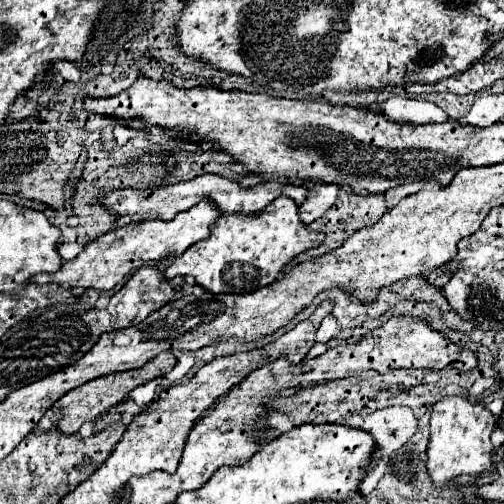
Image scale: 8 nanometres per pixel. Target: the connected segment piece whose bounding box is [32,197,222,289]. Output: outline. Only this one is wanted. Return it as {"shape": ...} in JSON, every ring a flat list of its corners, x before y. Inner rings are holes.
{"shape":[[204,197,192,209,178,213,172,221,144,219,140,223,130,223,130,225,112,229,112,231,100,235,98,239,94,239,90,245,86,245,84,251,76,259,66,261,60,271,40,273,32,281,38,283,38,285,58,283,58,285,64,285,64,287,112,289,126,275,136,271,136,267,142,267,150,261,160,261,168,255,180,255,180,253,184,253,184,249,188,249,196,241,206,239,220,215,222,215,220,207,210,197]]}

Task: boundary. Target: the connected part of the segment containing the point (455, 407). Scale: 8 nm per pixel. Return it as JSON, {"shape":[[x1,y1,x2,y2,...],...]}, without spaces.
{"shape":[[466,395,442,397,432,407,430,417,430,443,428,443,428,473,434,485,444,485,462,475,478,477,482,473,492,473,492,441,490,433,496,429,496,417,482,401,470,401]]}

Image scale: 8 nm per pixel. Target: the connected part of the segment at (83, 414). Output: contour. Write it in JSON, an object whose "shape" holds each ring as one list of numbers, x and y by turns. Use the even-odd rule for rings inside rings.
{"shape":[[164,351,164,353,158,353,154,359,150,359,144,367,140,369,130,369,130,371,120,371,120,373,110,373,106,377,100,377,100,379,94,379,94,381,88,381,76,389,72,389,70,393,66,393,64,397,60,397,60,401,56,401,56,405,52,409,60,409,62,411,62,419,58,423,60,431,62,433,76,433,80,429,80,425,84,421,94,421,96,417,108,413,108,409,112,409,116,403,120,403,128,391,132,391,134,387,150,381,150,379,156,379,156,377,162,377,166,373,170,373,174,369,174,365,178,363,178,359,170,353,170,351]]}

